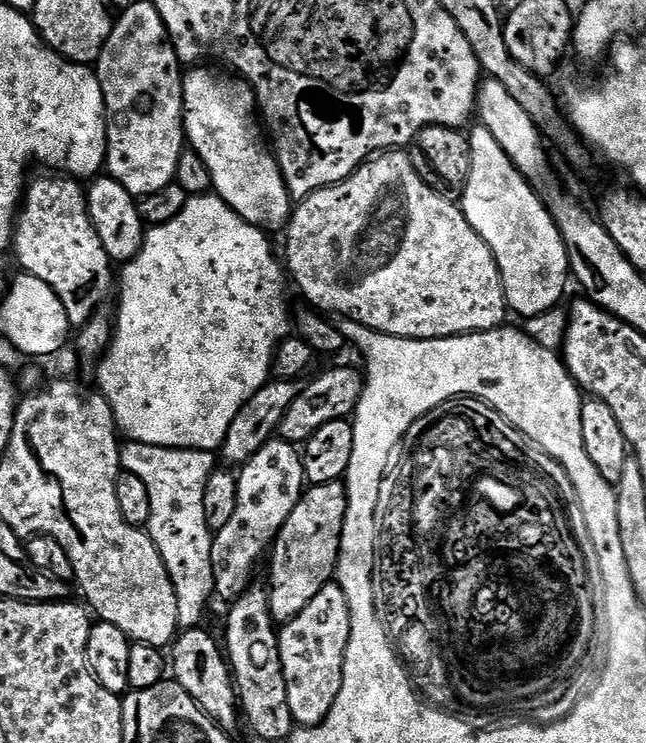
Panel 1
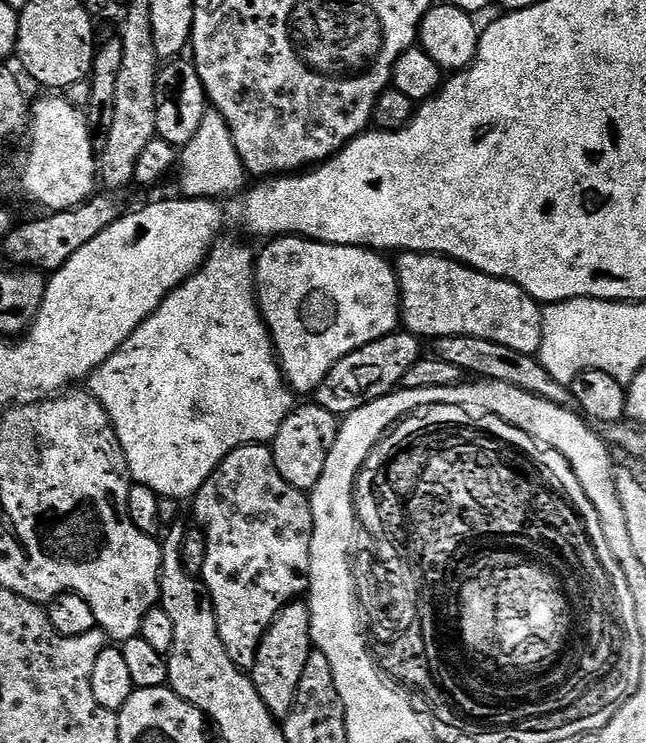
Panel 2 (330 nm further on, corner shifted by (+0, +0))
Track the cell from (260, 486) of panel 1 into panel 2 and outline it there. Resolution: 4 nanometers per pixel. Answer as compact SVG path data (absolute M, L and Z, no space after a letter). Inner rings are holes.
M247 444L236 448L214 470L214 474L196 491L194 505L196 504L195 523L204 529L206 534L206 566L202 573L205 586L214 606L214 614L218 622L218 634L222 638L222 646L226 646L226 654L241 670L251 670L254 658L258 654L258 646L266 634L266 630L274 622L274 618L283 608L293 602L299 601L308 591L308 575L310 574L311 532L314 530L314 518L311 517L311 502L305 493L300 492L282 474L278 474L278 466L274 466L271 447L262 444Z

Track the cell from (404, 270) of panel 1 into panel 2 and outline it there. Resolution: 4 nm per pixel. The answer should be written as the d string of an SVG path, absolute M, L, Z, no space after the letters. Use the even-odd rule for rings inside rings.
M401 252L395 257L396 277L400 280L402 324L421 338L469 336L486 338L510 346L522 354L536 356L540 351L544 313L541 305L513 280L494 278L451 260L448 256L422 252Z

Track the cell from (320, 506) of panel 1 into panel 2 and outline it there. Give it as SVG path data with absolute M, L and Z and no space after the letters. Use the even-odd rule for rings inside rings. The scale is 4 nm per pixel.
M293 602L286 605L266 630L258 646L254 666L250 670L254 690L258 690L258 698L266 702L266 710L270 710L272 716L283 718L290 714L294 706L294 694L298 694L298 681L302 679L306 658L310 658L313 650L311 614L307 603Z

